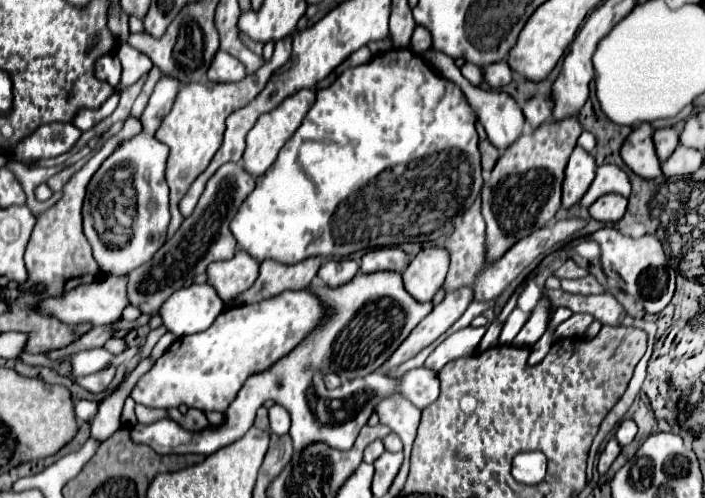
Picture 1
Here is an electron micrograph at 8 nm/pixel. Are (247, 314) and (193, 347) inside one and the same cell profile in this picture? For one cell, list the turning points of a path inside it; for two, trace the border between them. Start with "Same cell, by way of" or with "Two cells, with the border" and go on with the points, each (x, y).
Same cell, by way of (226, 334)

